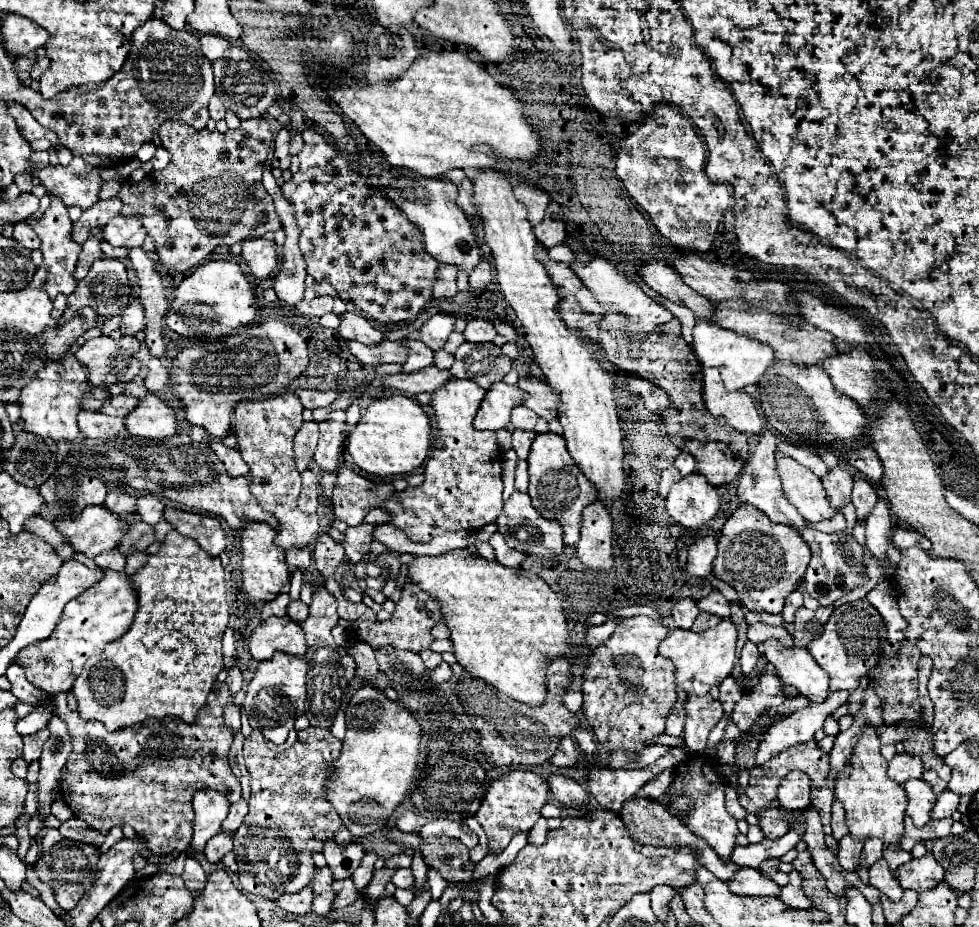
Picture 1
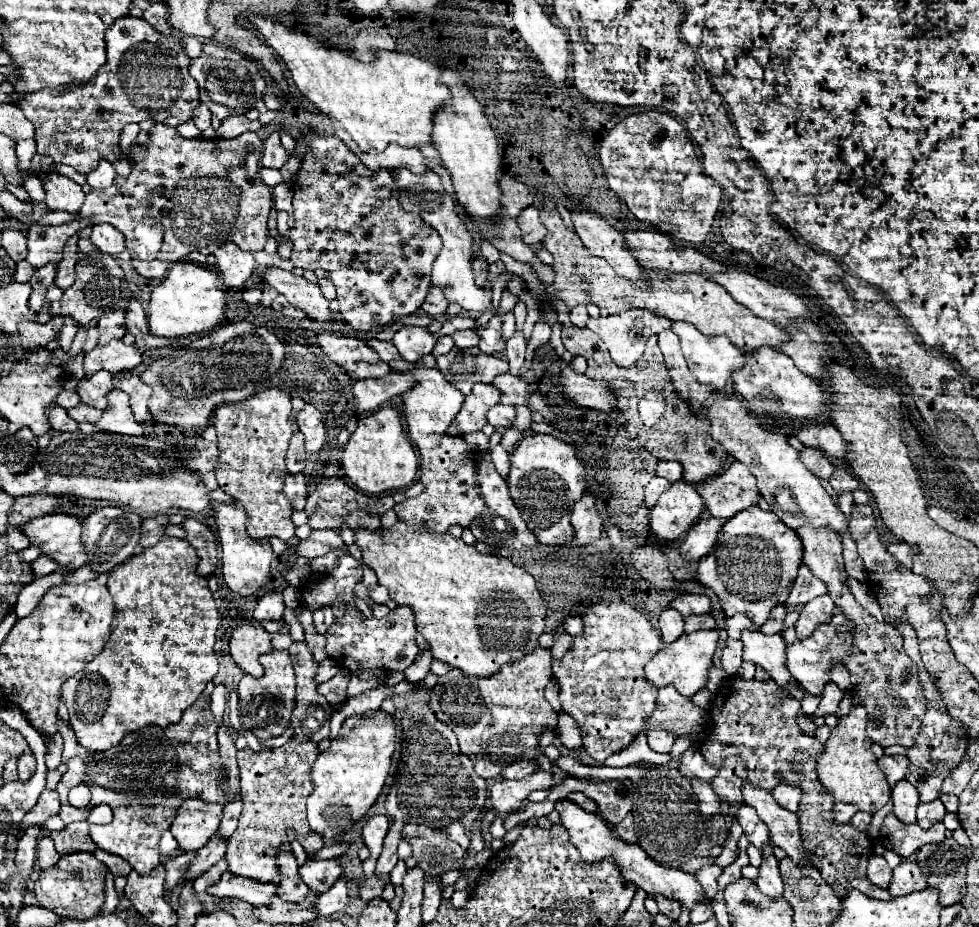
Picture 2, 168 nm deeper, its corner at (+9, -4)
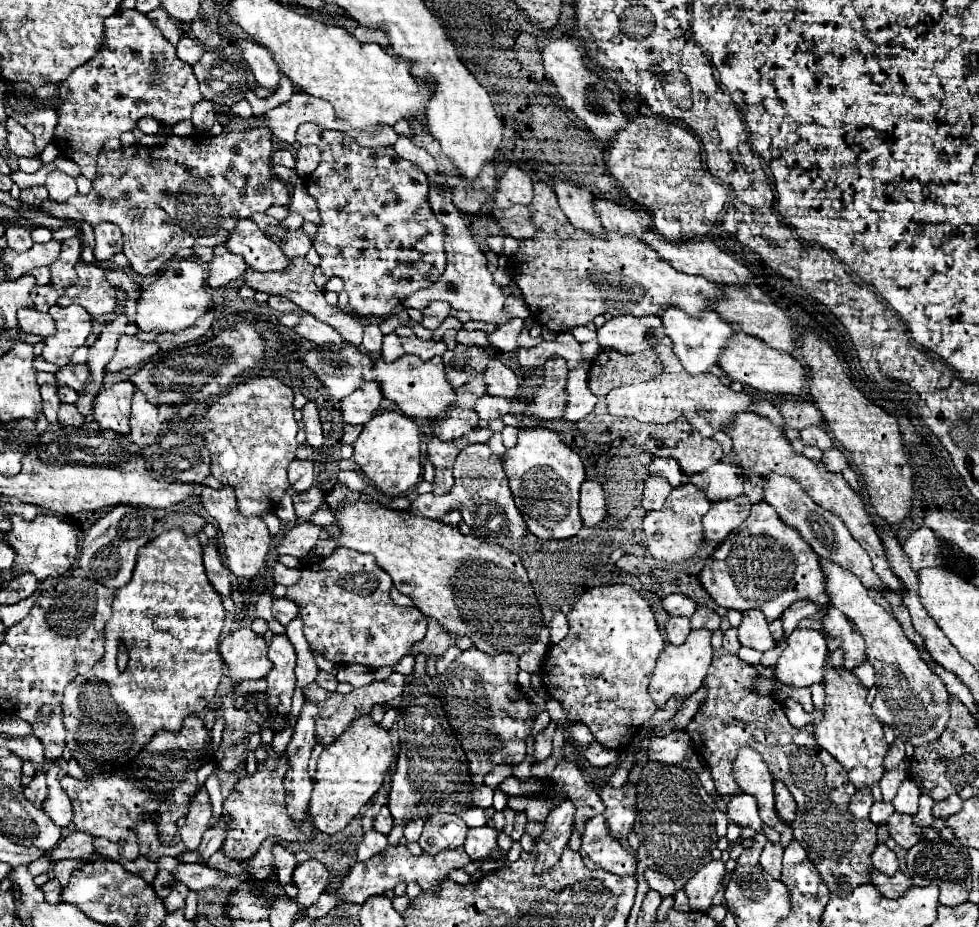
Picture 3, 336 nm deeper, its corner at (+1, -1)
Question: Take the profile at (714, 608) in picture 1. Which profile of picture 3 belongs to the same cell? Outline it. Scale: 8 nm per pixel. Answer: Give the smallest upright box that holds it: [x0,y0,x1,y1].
[663,593,697,617]

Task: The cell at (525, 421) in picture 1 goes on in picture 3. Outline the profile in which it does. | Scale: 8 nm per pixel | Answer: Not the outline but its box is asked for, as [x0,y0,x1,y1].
[475,397,511,419]

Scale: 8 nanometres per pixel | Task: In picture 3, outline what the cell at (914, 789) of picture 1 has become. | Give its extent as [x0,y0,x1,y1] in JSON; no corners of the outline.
[893,779,921,815]

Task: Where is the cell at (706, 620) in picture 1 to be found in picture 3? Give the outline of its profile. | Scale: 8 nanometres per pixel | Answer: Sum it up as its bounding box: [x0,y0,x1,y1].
[691,607,721,631]

